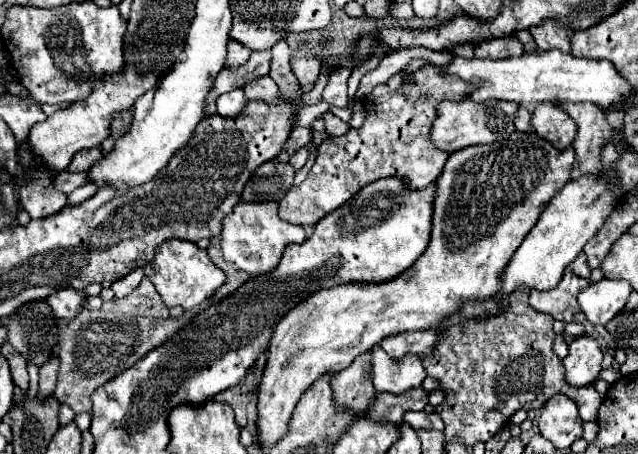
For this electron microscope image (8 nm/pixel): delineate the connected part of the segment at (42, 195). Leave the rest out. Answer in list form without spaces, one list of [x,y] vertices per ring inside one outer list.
[[[45,175],[35,179],[35,183],[27,185],[23,191],[19,191],[19,199],[23,209],[31,215],[31,219],[43,219],[49,215],[55,215],[67,205],[67,197],[59,195],[57,191],[51,191],[53,175]]]

